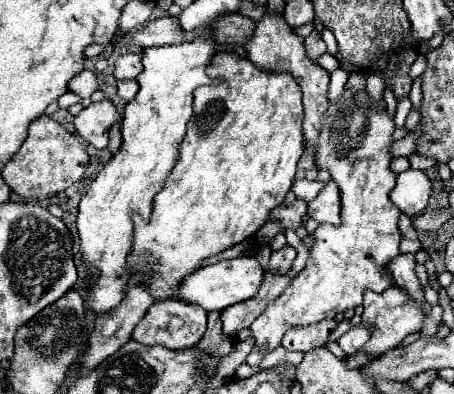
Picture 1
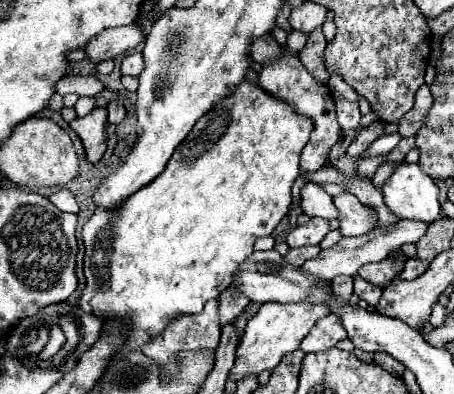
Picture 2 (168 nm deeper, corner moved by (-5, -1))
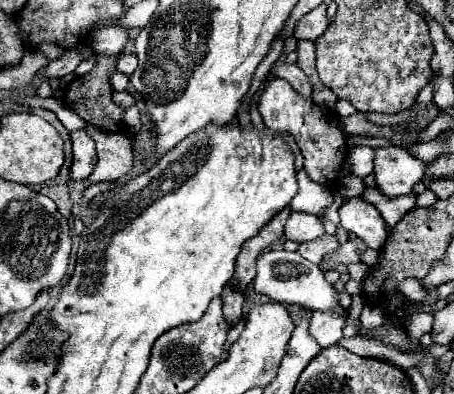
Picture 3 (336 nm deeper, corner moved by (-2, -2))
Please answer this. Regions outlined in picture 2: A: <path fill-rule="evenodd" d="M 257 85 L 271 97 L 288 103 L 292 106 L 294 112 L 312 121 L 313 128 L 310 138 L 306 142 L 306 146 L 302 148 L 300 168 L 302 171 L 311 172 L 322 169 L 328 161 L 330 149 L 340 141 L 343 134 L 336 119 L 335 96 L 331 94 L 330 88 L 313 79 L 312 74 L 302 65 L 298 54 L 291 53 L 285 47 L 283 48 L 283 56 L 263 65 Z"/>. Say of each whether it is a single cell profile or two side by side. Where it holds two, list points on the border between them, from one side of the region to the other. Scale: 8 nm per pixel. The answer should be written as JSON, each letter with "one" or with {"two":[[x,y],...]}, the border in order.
{"A":"one"}

